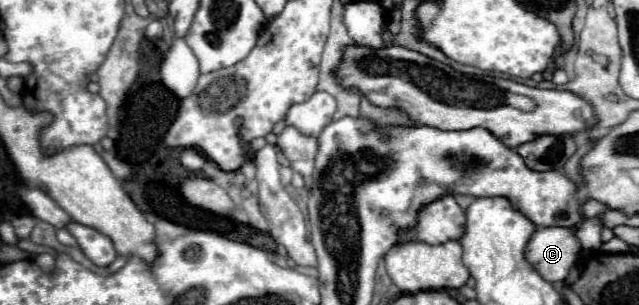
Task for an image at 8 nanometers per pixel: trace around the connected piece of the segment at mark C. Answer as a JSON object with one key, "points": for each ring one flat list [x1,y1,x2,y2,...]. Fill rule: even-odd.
{"points":[[538,228,532,236,532,240,526,246,526,258,528,262,538,270,538,274,548,282,566,280,570,268,580,258,580,242,578,238,566,230,566,228]]}

